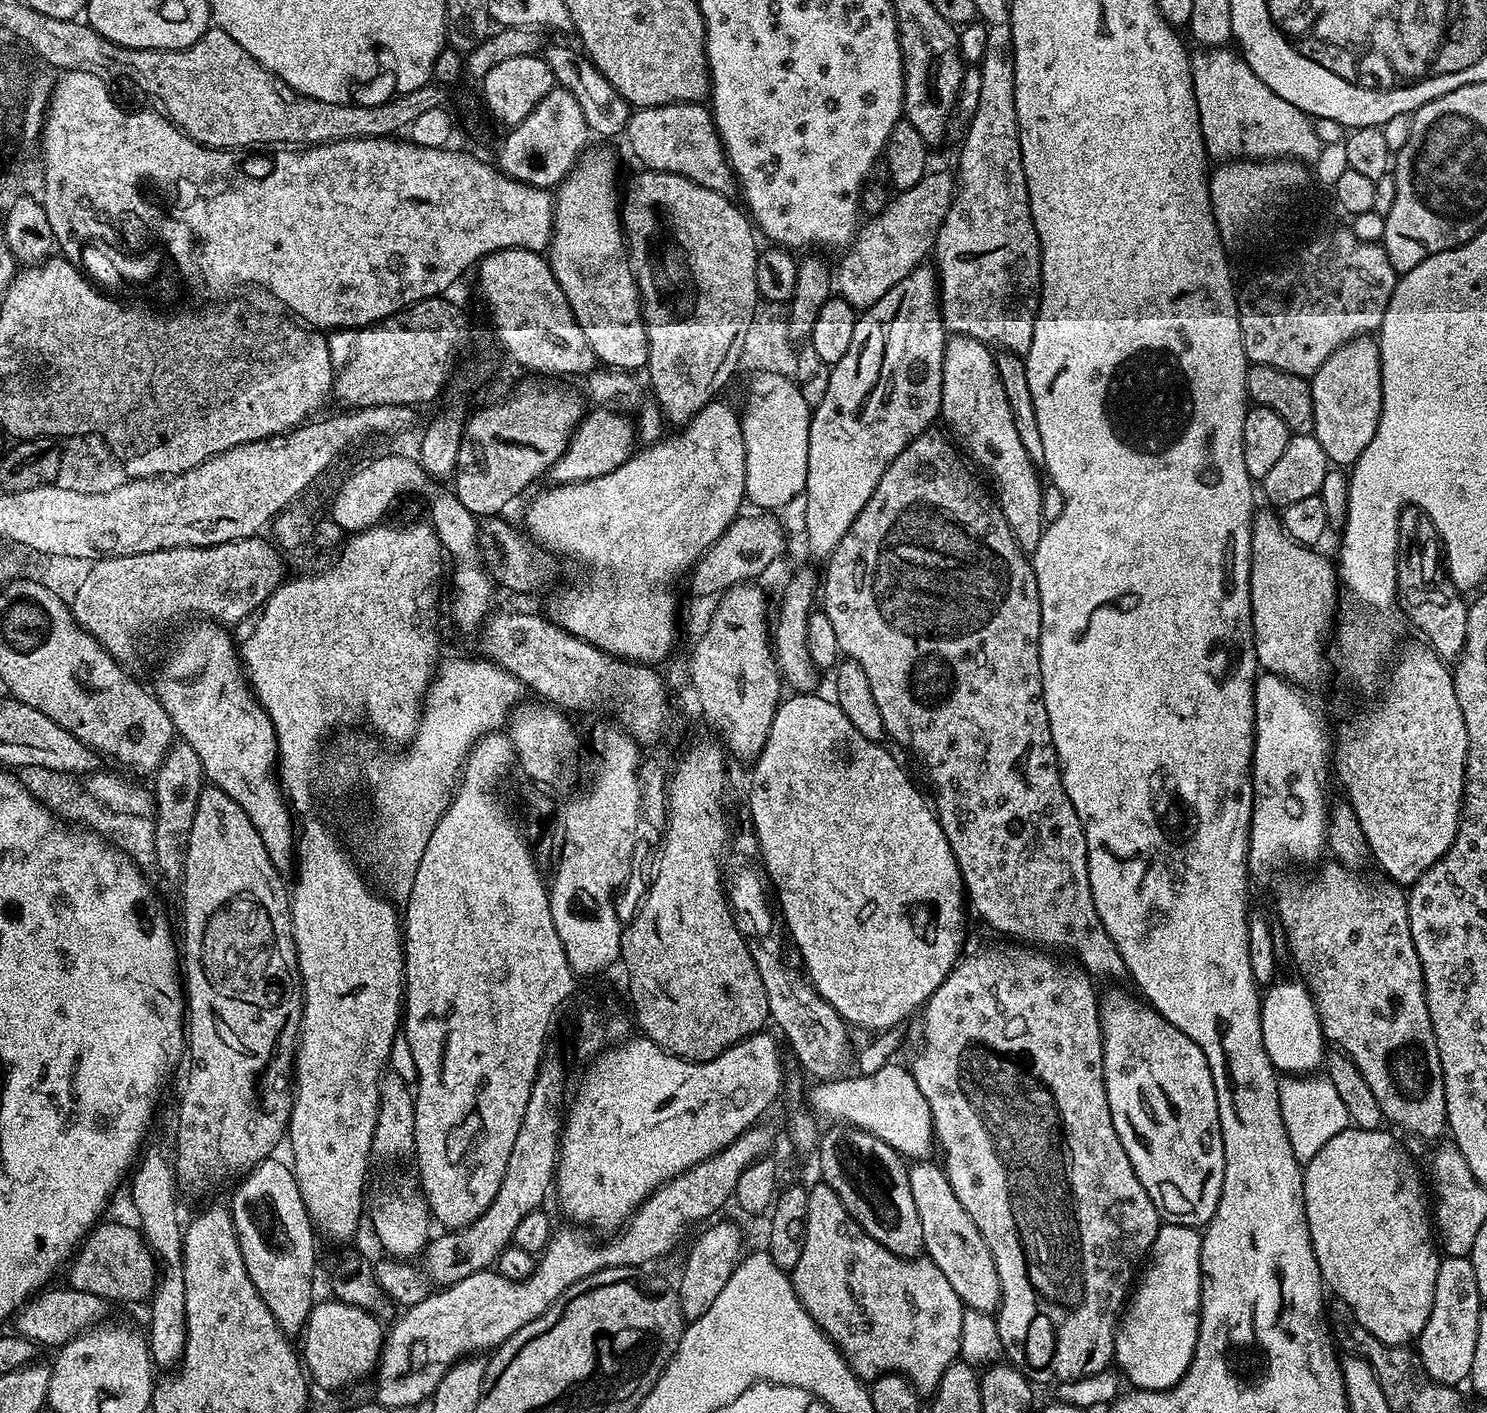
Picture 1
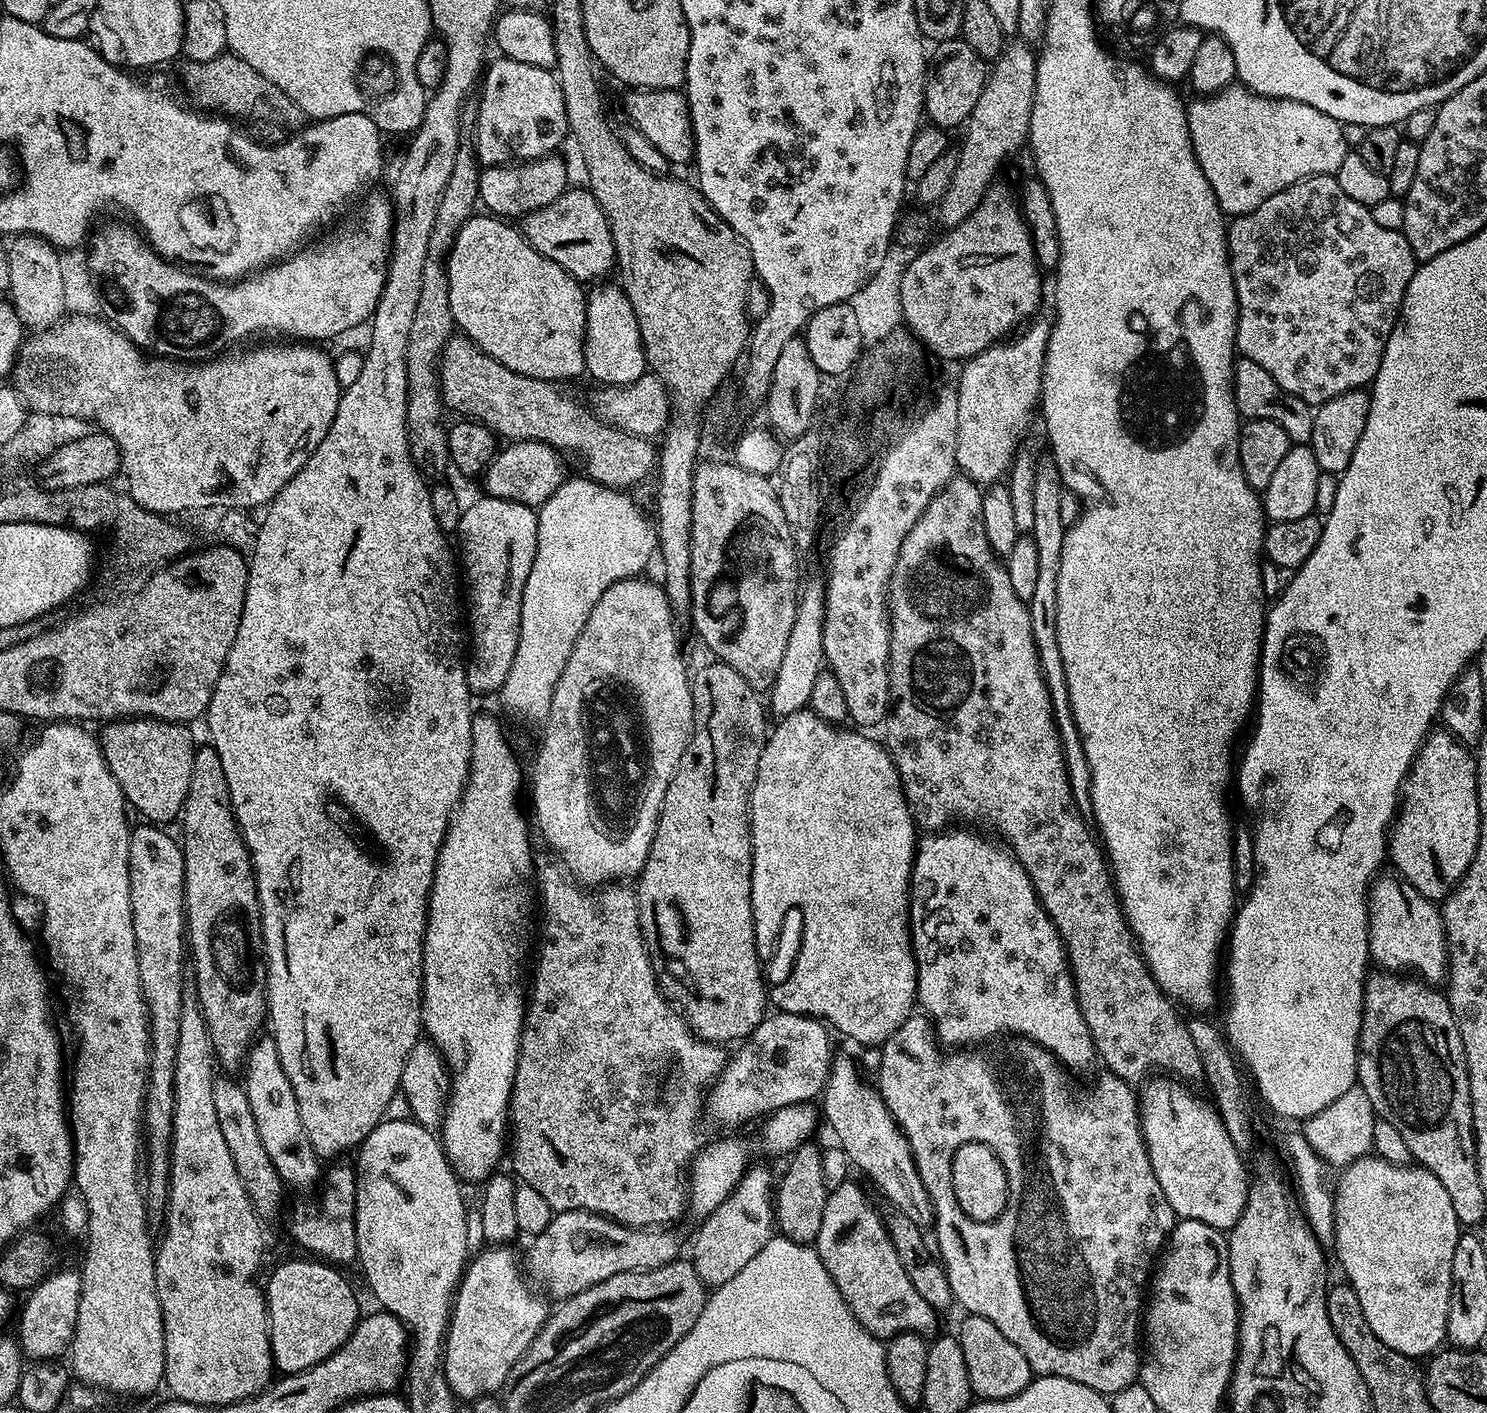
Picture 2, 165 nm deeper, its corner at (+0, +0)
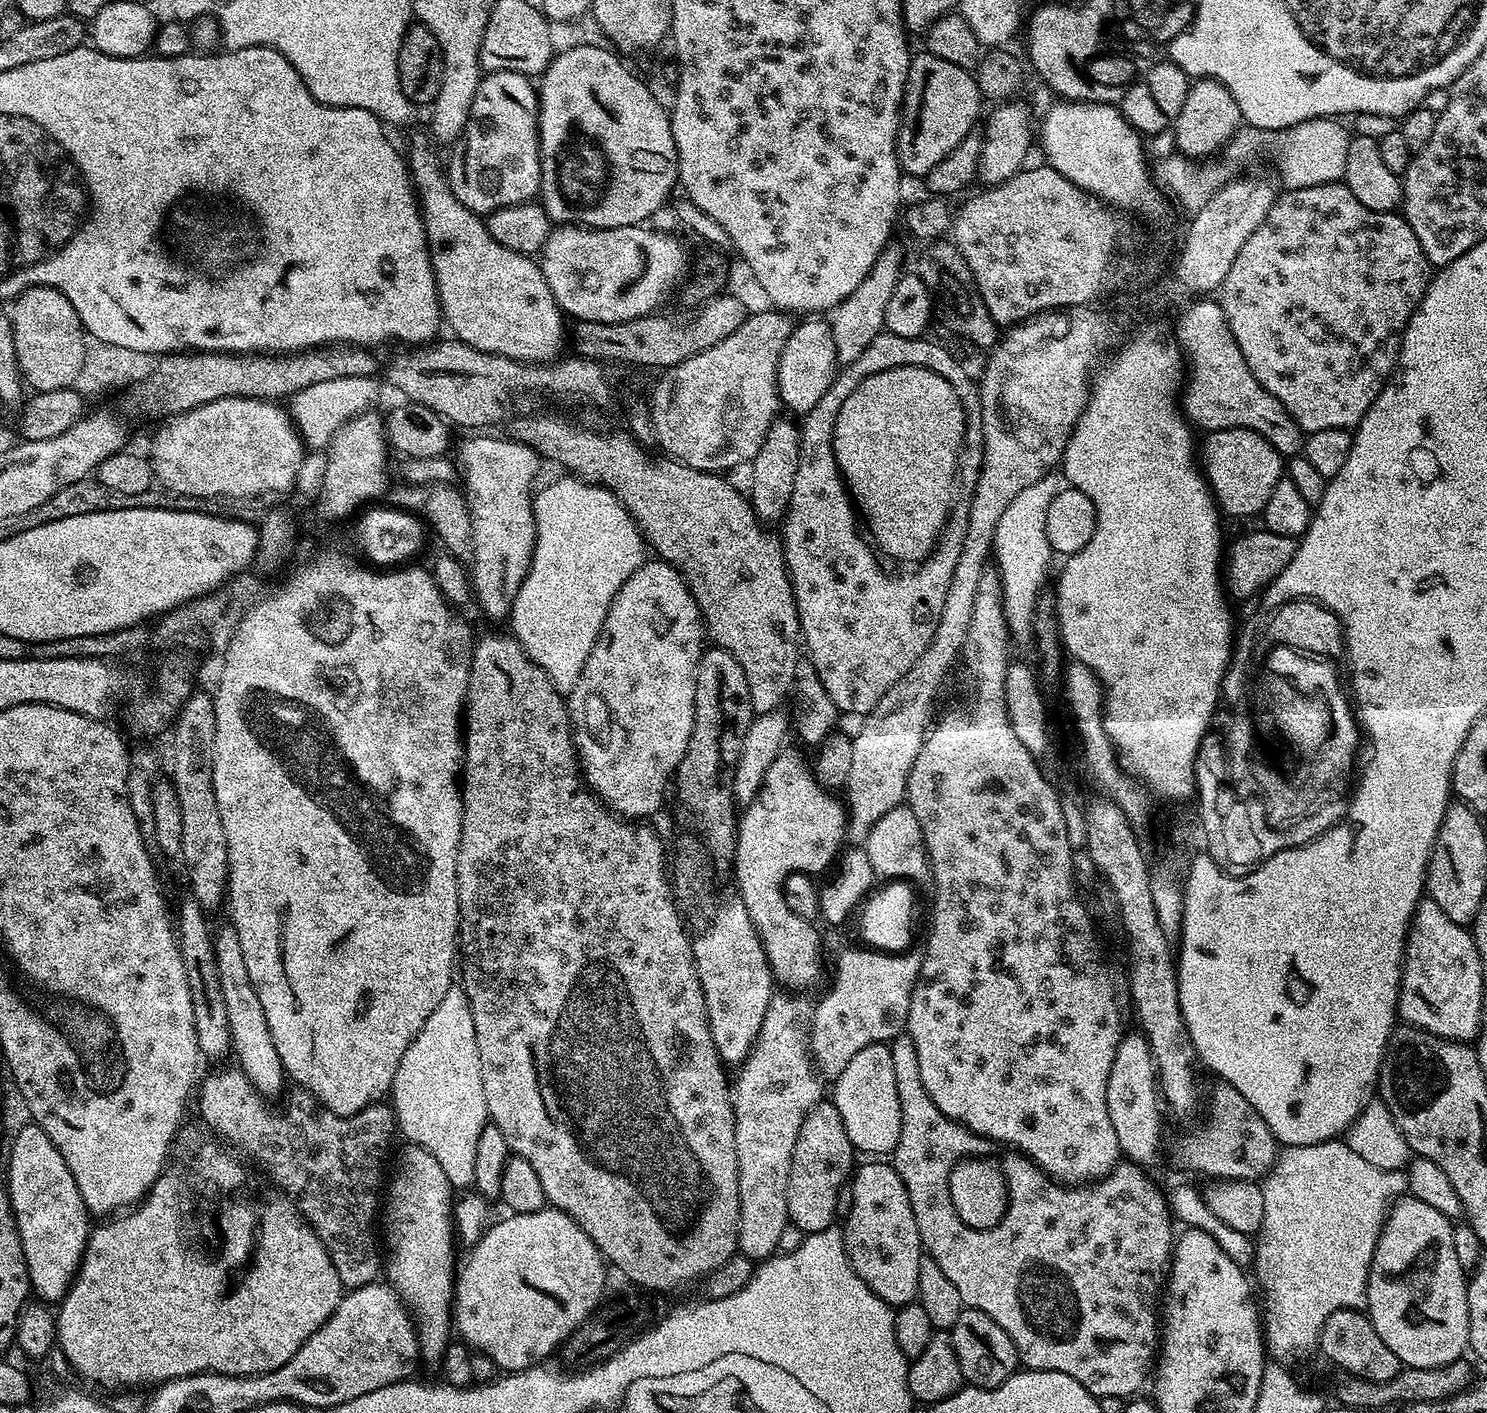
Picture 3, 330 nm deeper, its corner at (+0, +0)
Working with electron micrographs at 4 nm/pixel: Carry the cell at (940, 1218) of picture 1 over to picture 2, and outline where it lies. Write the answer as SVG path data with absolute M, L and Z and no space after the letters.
M837 1055L828 1070L828 1078L824 1082L822 1116L828 1119L832 1132L836 1135L835 1143L846 1153L849 1161L856 1164L884 1191L884 1196L910 1222L921 1226L931 1225L932 1203L928 1200L926 1186L922 1186L922 1178L916 1169L916 1163L910 1150L910 1142L903 1130L896 1124L890 1114L886 1102L879 1091L872 1088L860 1077L861 1069L857 1061L848 1056Z

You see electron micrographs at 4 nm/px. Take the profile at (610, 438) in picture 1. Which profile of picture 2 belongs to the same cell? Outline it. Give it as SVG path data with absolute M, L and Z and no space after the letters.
M518 440L509 443L497 453L491 461L482 481L487 490L485 492L491 499L506 500L525 504L527 508L539 509L548 499L564 485L565 457L548 444L534 442L533 440Z

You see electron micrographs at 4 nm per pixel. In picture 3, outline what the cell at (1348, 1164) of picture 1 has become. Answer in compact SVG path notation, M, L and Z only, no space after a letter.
M1411 1194L1396 1200L1392 1205L1384 1229L1380 1232L1374 1258L1368 1275L1368 1303L1366 1315L1371 1320L1378 1338L1394 1350L1401 1365L1410 1368L1440 1368L1461 1359L1468 1346L1468 1282L1469 1277L1458 1262L1454 1251L1454 1224L1441 1214L1418 1202Z

